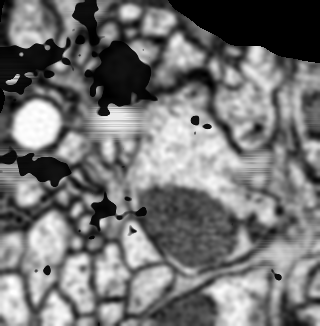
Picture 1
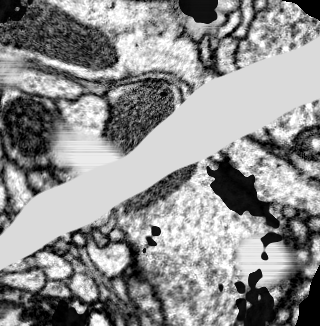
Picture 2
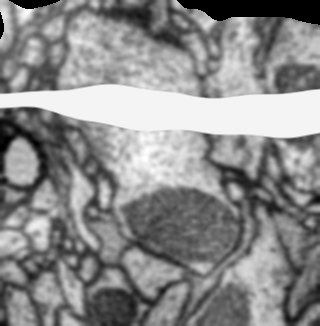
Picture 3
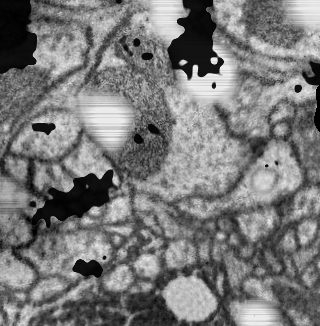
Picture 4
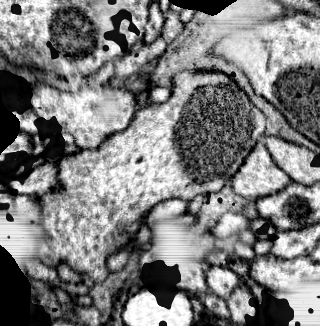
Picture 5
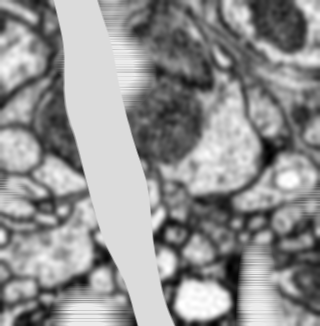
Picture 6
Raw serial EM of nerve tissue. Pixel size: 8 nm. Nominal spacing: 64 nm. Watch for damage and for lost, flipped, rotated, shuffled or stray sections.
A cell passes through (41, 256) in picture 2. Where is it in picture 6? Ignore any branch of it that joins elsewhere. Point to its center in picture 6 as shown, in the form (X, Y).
(164, 265)

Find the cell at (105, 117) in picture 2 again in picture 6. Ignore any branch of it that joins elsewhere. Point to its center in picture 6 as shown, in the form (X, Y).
(55, 175)

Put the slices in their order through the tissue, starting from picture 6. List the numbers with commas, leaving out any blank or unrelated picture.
6, 4, 1, 5, 3, 2

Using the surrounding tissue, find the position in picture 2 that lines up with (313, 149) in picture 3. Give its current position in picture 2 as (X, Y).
(305, 121)

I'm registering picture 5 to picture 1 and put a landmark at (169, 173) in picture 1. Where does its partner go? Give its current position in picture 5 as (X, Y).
(167, 162)

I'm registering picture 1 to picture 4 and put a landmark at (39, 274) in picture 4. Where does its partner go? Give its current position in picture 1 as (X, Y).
(18, 276)

